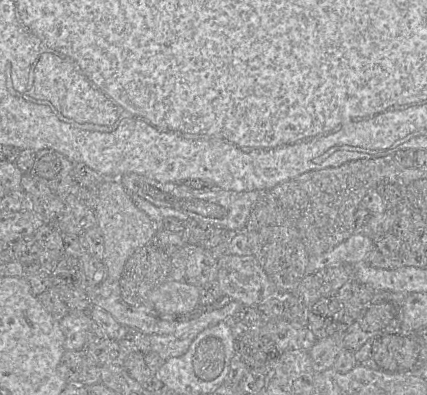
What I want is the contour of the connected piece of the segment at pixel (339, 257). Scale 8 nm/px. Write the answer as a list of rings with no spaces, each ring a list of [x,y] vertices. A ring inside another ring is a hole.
[[[357,231],[331,250],[319,255],[310,255],[307,272],[316,272],[336,264],[356,264],[364,262],[366,256],[374,248],[374,237],[365,232]]]

